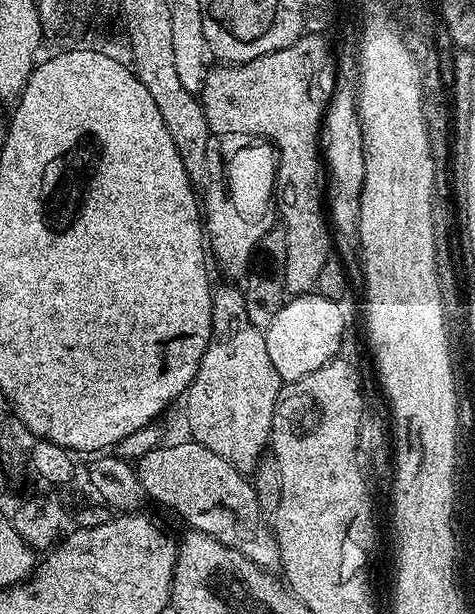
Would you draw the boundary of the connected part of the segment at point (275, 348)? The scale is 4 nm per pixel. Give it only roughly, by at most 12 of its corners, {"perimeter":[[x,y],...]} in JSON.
{"perimeter":[[293,296],[264,329],[281,381],[340,353],[345,316],[326,296]]}

